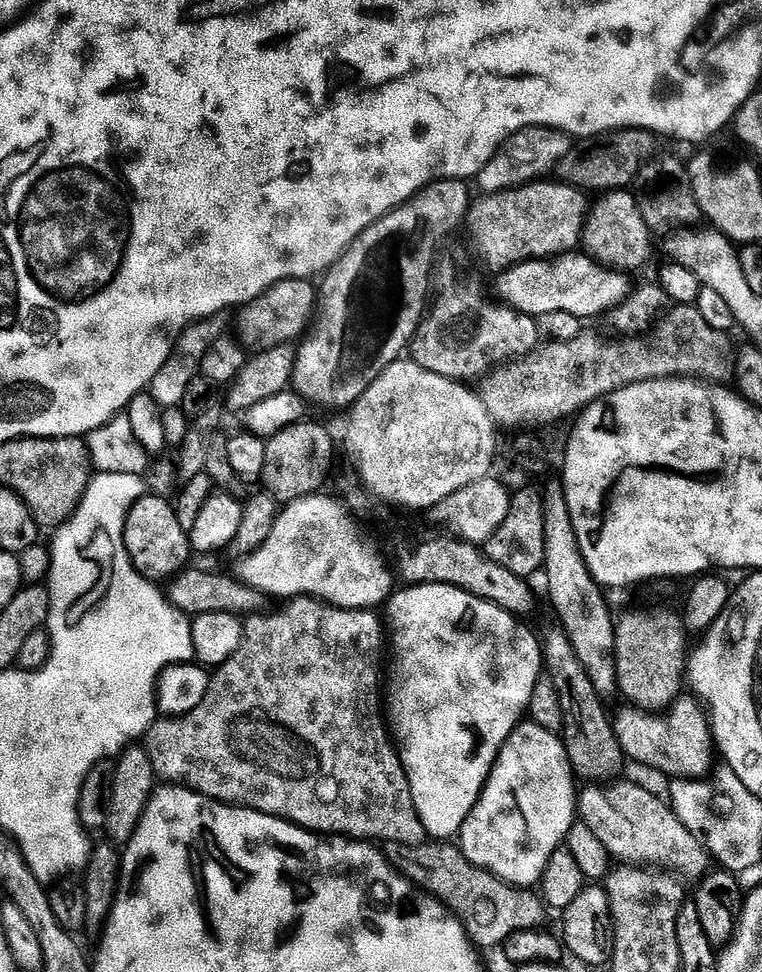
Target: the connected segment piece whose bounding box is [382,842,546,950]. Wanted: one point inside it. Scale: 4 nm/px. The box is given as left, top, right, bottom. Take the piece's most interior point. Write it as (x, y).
(489, 909)

